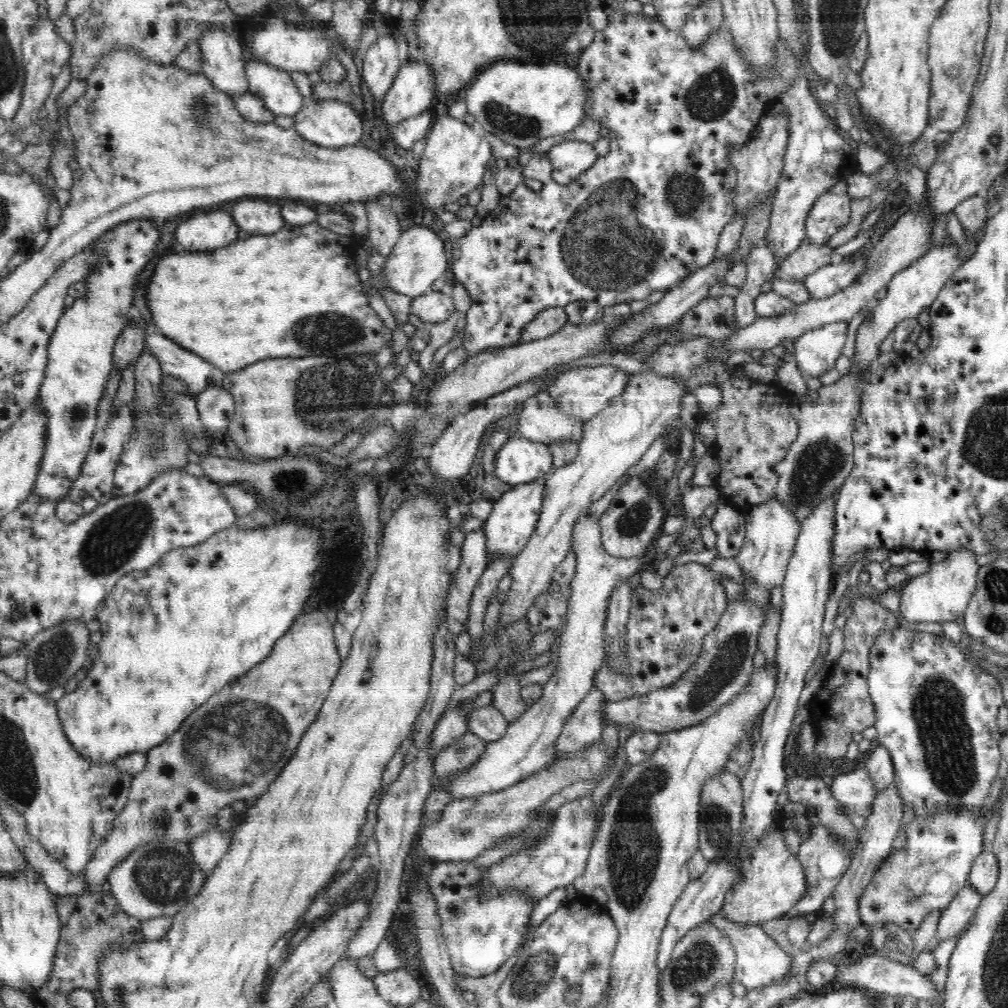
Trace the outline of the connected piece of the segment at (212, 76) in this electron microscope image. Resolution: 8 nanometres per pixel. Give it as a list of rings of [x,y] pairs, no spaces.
[[[222,30],[206,31],[201,37],[201,72],[212,85],[232,96],[248,92],[242,42]]]

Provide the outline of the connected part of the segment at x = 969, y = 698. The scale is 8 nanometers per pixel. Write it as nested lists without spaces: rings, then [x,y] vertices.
[[[899,626],[888,628],[878,633],[869,654],[869,661],[870,668],[867,685],[869,686],[871,702],[874,704],[878,742],[892,753],[892,764],[894,765],[893,784],[898,794],[900,794],[902,802],[912,806],[916,817],[931,817],[939,809],[940,805],[970,807],[970,811],[974,813],[974,816],[976,818],[980,817],[983,809],[982,804],[984,804],[984,800],[988,796],[988,790],[990,790],[990,786],[998,774],[998,766],[1000,766],[999,742],[1003,736],[997,731],[996,717],[998,716],[998,708],[1002,708],[1005,703],[1000,682],[990,673],[982,670],[981,667],[974,667],[960,651],[959,645],[947,639],[944,634],[910,631]]]

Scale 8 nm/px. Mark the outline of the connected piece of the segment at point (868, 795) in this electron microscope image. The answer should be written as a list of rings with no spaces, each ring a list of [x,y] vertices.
[[[856,767],[850,772],[836,775],[829,789],[848,815],[870,816],[877,794],[876,787],[872,788],[872,777],[867,769]]]

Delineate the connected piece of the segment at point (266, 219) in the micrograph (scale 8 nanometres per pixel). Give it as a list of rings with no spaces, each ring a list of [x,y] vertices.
[[[244,200],[231,208],[230,214],[236,224],[254,235],[274,234],[287,223],[282,216],[281,206],[262,202],[262,200]]]

